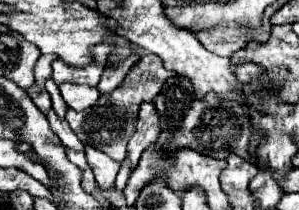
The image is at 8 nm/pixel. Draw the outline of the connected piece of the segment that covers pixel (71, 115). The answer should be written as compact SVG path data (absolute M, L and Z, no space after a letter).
M152 53L145 54L128 71L128 75L124 77L124 83L120 87L116 87L112 93L101 94L94 107L88 107L84 111L68 109L66 121L70 123L72 131L80 137L80 141L104 151L114 161L122 161L126 157L126 145L136 127L140 103L152 101L160 93L160 89L168 77L170 77L170 71L165 69L161 59Z

